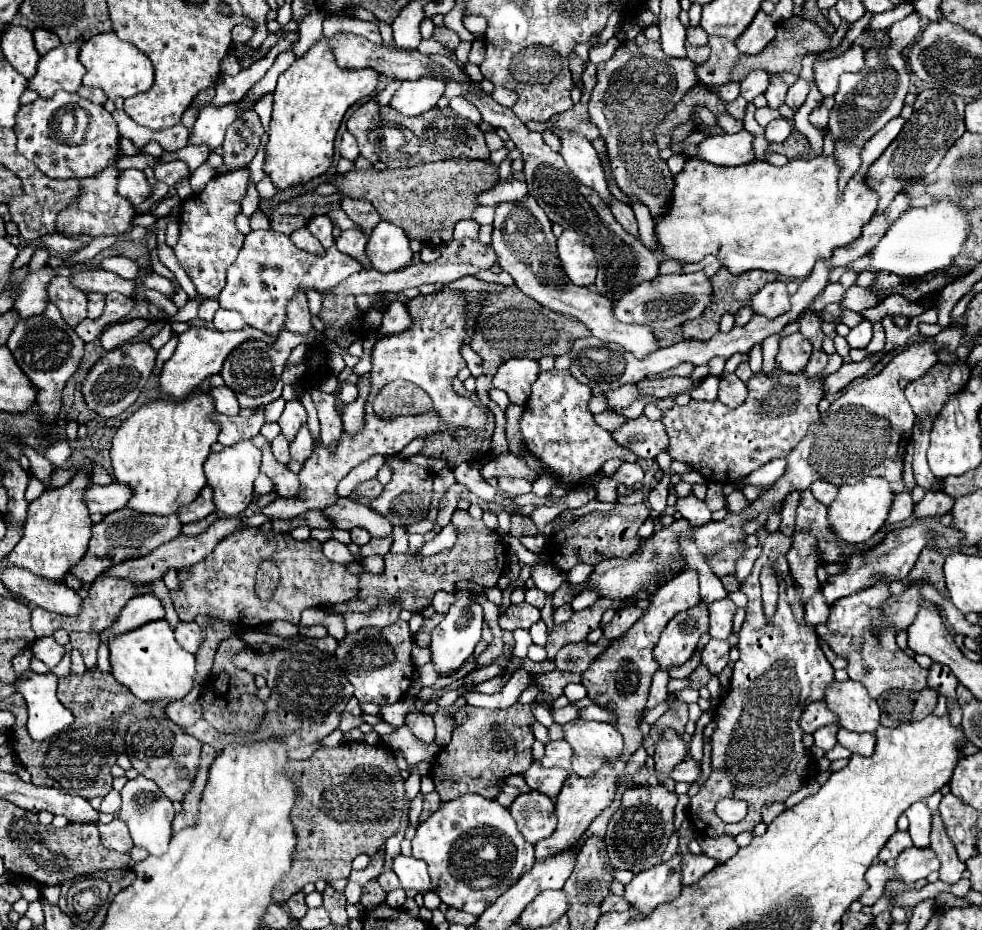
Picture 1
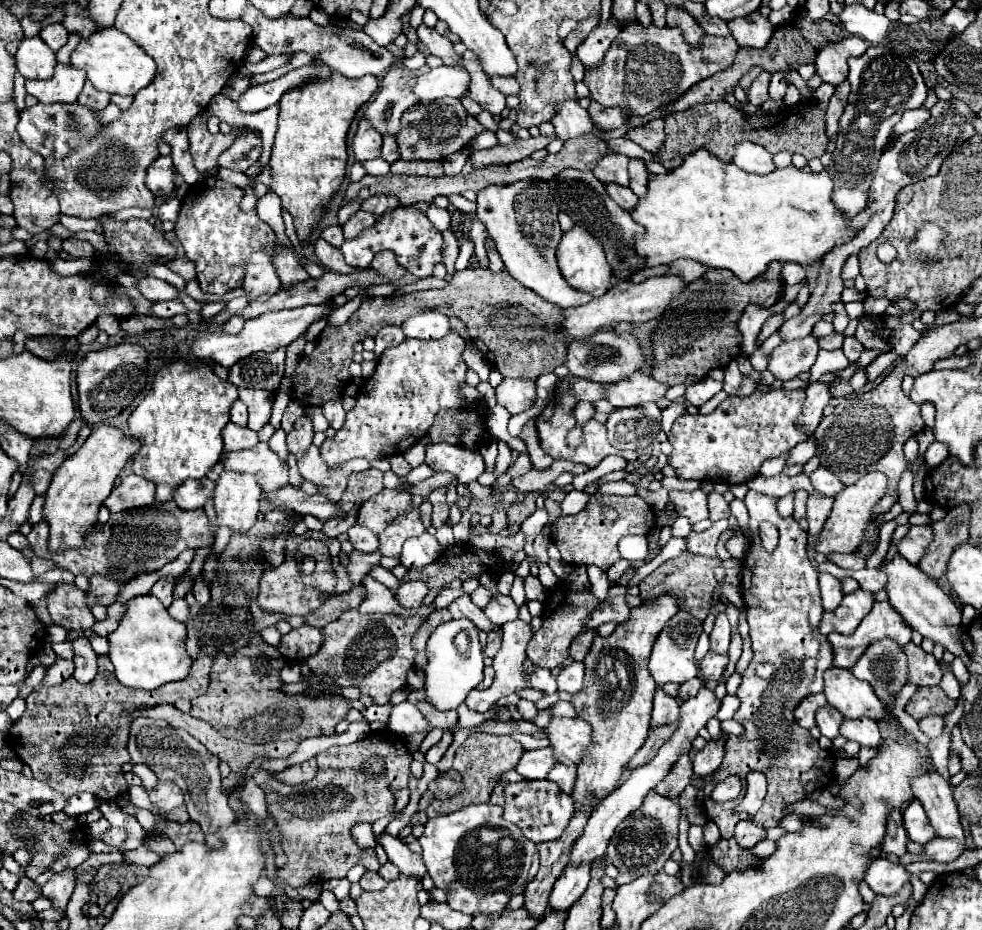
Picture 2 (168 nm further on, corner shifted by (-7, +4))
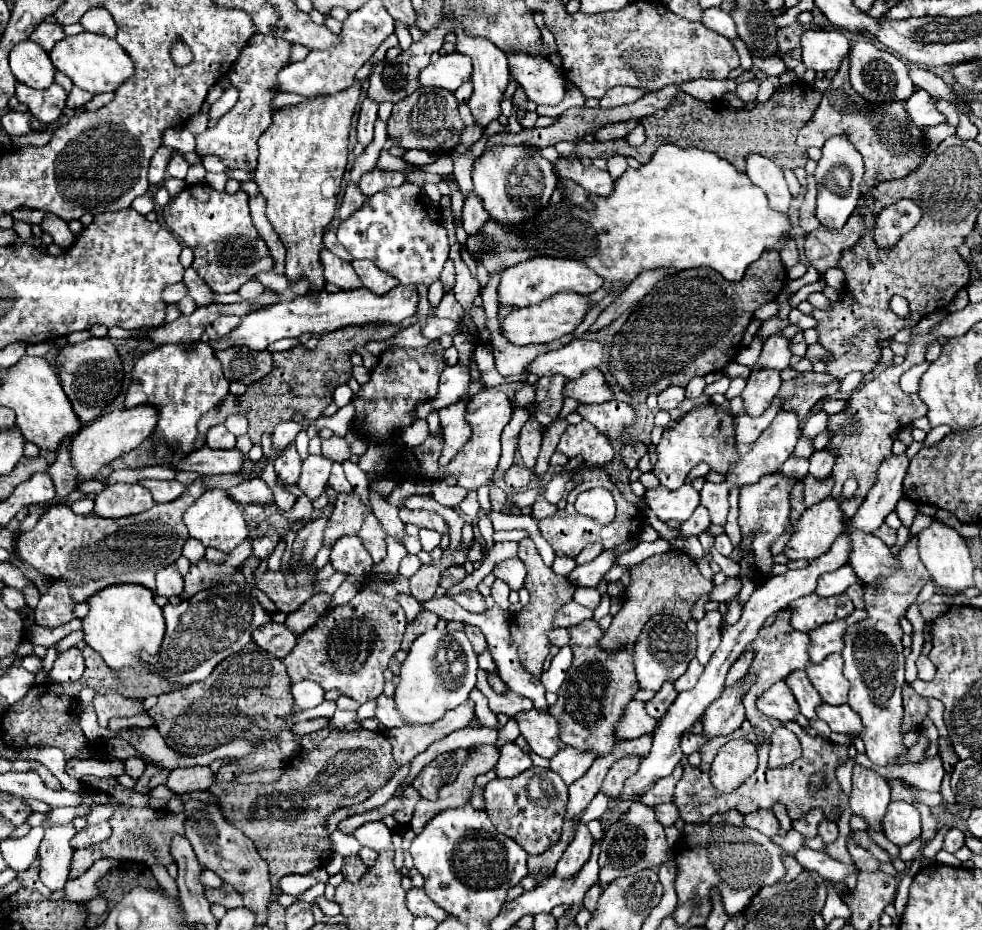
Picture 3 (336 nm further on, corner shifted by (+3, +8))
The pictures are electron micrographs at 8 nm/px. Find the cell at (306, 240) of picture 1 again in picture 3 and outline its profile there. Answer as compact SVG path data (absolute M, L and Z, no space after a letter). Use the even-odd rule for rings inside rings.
M329 250L321 252L321 262L325 266L325 280L329 284L335 284L341 290L361 288L361 280L357 278L357 274L355 274L355 270L353 270L353 266L349 262L337 258Z

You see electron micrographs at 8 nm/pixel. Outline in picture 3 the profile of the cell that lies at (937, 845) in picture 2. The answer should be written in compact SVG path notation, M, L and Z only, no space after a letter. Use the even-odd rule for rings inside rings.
M951 828L951 830L945 834L943 850L955 854L963 844L965 844L965 832L961 832L961 830L957 830L957 828Z

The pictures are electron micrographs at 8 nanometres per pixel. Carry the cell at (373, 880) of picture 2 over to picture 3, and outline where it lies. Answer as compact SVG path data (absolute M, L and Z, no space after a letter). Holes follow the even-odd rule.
M345 856L345 858L343 858L341 874L345 876L345 880L349 880L349 882L359 882L365 872L367 872L367 868L363 866L363 862L361 862L359 856Z

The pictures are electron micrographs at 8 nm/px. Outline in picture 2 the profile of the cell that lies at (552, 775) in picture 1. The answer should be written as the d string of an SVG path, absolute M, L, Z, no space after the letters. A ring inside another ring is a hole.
M559 764L559 766L555 766L555 768L549 772L547 780L555 782L565 794L571 794L573 784L575 784L575 770L577 770L575 766L563 766L563 764Z

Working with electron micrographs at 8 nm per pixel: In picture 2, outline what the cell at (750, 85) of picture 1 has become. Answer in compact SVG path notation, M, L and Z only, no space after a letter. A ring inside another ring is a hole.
M761 72L761 74L753 80L751 88L747 90L747 98L749 98L749 102L751 102L753 106L759 108L759 106L769 98L769 94L767 94L769 80L771 80L771 74L767 74L767 72Z

